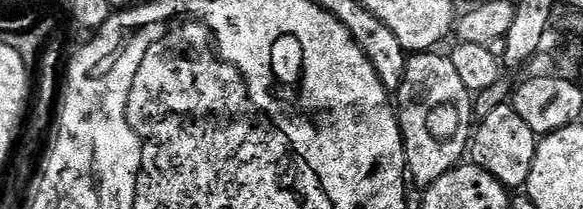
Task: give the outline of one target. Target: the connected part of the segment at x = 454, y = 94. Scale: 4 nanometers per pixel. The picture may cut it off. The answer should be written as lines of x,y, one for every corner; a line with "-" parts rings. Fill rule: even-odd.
428,50
422,53
414,53
408,57
407,65
404,68
404,75
403,81
399,85
398,89
396,90
396,110
397,110
397,117
399,119
400,125
400,133
404,137
404,155
405,155
405,166
409,176
412,177
415,183
419,186
420,189
425,189
434,184
442,175
446,173
446,171
453,169
463,160
463,153
467,152
470,138
472,134
472,126
474,123
474,116
473,116
473,96
469,92
468,88
464,83
462,83
462,79
458,76
458,71
454,68
454,63
452,61
451,56
447,54
440,55
438,51
431,51

